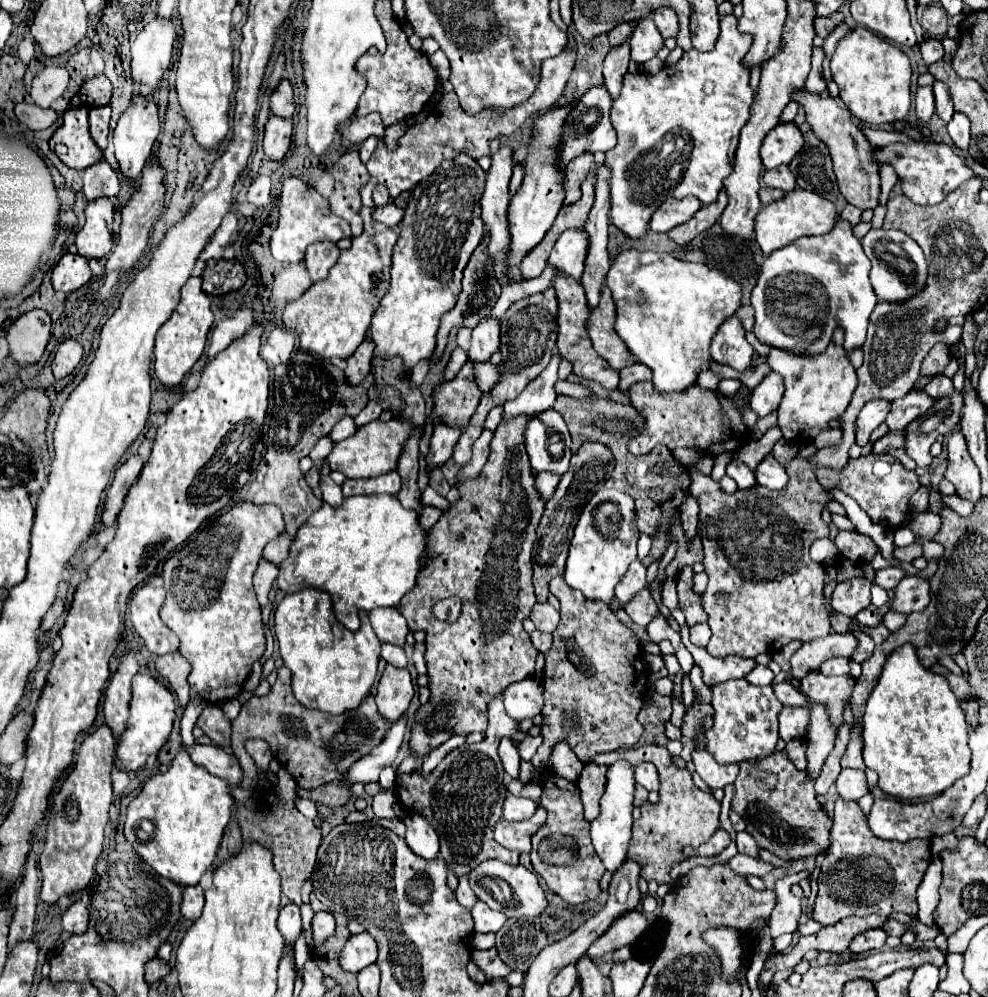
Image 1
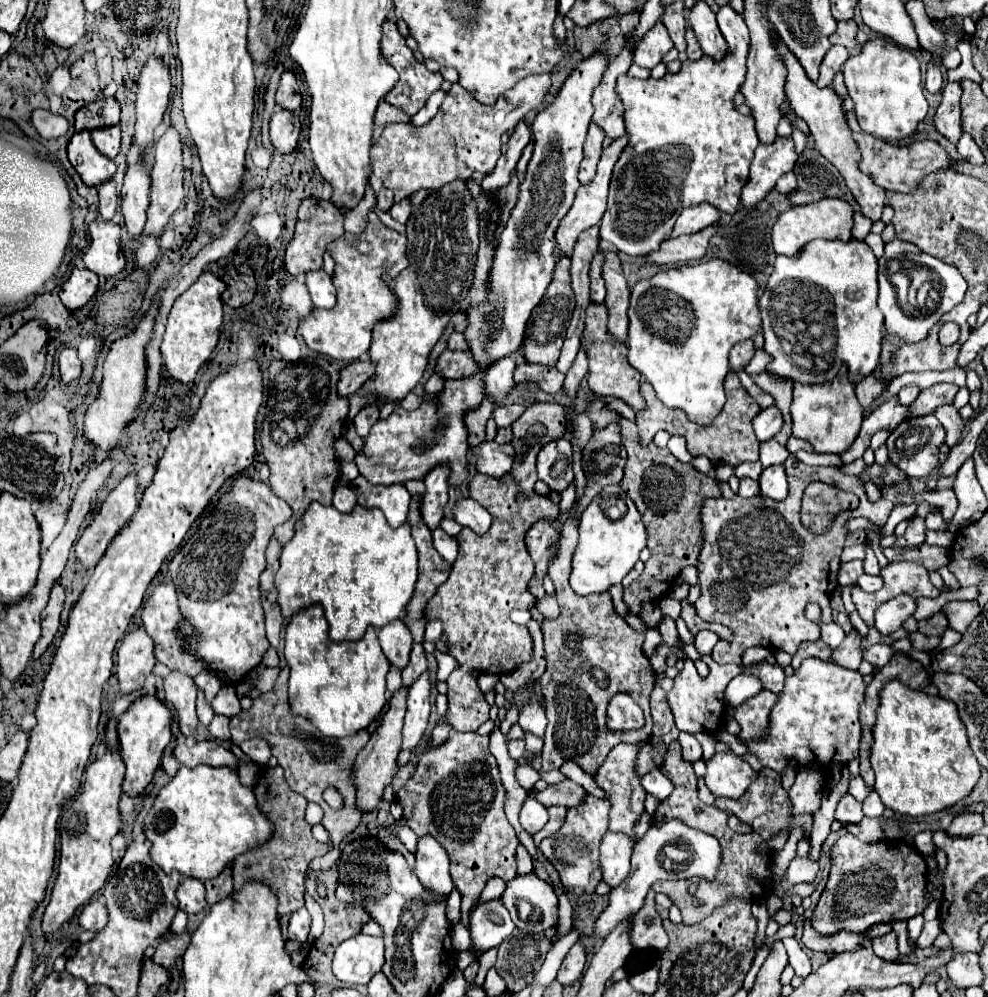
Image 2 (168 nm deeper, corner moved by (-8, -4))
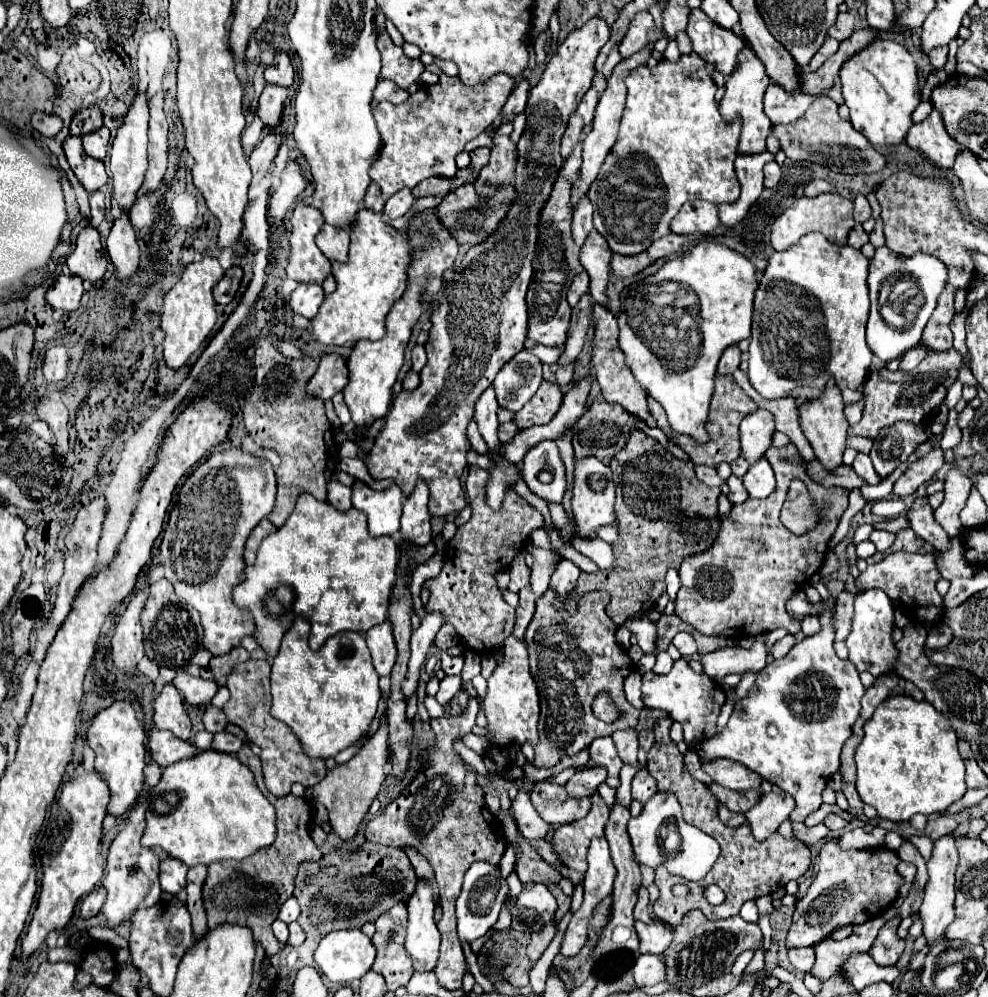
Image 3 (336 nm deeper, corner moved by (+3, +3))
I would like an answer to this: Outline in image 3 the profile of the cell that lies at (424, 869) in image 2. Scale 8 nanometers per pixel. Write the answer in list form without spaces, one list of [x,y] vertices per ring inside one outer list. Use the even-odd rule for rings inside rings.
[[[418,877],[416,889],[408,899],[408,935],[406,949],[416,971],[432,971],[436,967],[440,933],[434,923],[432,887]]]

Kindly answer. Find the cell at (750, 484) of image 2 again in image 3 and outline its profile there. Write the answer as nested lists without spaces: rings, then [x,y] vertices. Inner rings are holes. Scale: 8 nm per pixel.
[[[730,475],[726,483],[728,483],[728,487],[730,487],[728,499],[730,499],[732,503],[740,503],[740,501],[746,501],[746,499],[748,499],[748,491],[744,489],[744,485],[742,485],[742,479],[740,479],[740,477]]]

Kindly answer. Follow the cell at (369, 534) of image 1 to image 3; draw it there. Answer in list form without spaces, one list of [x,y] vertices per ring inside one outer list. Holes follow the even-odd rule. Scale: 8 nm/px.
[[[302,493],[284,527],[276,529],[262,541],[256,563],[252,567],[246,567],[244,583],[238,585],[238,589],[234,589],[234,601],[238,603],[238,607],[250,609],[256,621],[254,639],[270,655],[278,653],[282,635],[298,615],[306,617],[312,625],[310,647],[320,649],[324,641],[336,635],[338,631],[360,633],[386,619],[390,593],[396,583],[398,551],[400,549],[392,537],[372,537],[368,533],[366,517],[358,509],[338,511],[332,509],[328,501],[318,501],[310,493]]]

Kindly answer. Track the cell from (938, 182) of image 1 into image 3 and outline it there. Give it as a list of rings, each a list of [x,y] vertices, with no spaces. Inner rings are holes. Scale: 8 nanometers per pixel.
[[[826,95],[818,97],[810,105],[810,109],[804,113],[804,117],[800,117],[796,123],[772,125],[772,129],[774,129],[774,135],[780,139],[780,145],[786,157],[792,159],[794,163],[810,161],[810,163],[824,165],[836,173],[850,173],[850,175],[878,173],[888,165],[886,155],[876,151],[872,143],[866,137],[862,137],[862,133],[856,133],[850,121],[840,119],[838,105]]]

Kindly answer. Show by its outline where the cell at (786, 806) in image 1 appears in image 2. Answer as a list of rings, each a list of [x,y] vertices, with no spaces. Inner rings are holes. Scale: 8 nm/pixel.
[[[763,770],[759,778],[747,788],[747,792],[741,798],[717,798],[715,806],[719,810],[725,810],[729,814],[735,814],[741,822],[749,824],[757,834],[761,834],[763,840],[771,840],[779,830],[791,830],[793,826],[803,826],[805,834],[811,834],[813,826],[813,816],[811,814],[801,814],[801,816],[791,816],[791,802],[787,792],[781,786],[781,776],[775,774],[773,770]]]

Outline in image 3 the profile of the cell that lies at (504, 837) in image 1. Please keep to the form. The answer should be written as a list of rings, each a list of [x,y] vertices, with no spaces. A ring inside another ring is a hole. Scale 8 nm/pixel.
[[[536,783],[532,789],[532,803],[540,817],[548,823],[566,825],[588,815],[590,799],[572,799],[564,787],[552,783]]]

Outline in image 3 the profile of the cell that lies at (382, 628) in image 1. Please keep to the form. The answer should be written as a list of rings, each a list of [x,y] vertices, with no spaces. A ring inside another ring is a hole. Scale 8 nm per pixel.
[[[384,621],[372,627],[370,631],[366,631],[366,643],[372,653],[378,675],[390,675],[396,663],[396,641],[394,641],[390,621]]]

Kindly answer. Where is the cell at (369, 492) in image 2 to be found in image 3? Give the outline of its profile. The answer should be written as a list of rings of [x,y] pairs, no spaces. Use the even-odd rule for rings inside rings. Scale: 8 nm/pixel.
[[[354,479],[352,505],[368,515],[368,531],[372,537],[394,535],[400,529],[404,499],[406,497],[398,485],[384,491],[374,491],[364,481]]]

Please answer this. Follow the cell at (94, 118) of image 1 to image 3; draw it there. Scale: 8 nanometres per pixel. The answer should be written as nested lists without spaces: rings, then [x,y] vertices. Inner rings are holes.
[[[108,127],[86,133],[86,137],[82,137],[82,145],[84,145],[86,155],[90,155],[94,159],[104,159],[106,151],[108,151],[108,139],[110,139]]]

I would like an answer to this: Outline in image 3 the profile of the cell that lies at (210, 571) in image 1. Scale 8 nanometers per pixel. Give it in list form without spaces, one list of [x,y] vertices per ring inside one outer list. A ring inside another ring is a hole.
[[[240,449],[212,453],[208,461],[200,463],[188,475],[188,479],[178,491],[178,503],[170,511],[164,529],[160,561],[166,569],[166,579],[172,583],[176,595],[200,613],[204,627],[204,649],[208,649],[212,655],[230,653],[234,647],[240,647],[240,641],[244,637],[252,637],[252,633],[256,631],[252,613],[248,609],[240,609],[234,603],[232,591],[236,585],[244,581],[246,539],[252,533],[252,529],[274,509],[274,501],[276,501],[276,477],[272,465]]]

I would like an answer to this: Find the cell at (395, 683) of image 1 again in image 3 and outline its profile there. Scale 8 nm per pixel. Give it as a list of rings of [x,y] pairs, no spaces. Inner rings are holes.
[[[384,715],[380,719],[378,731],[360,747],[360,751],[348,763],[336,765],[318,785],[312,787],[312,797],[314,801],[320,801],[328,809],[332,831],[336,835],[340,835],[342,839],[350,839],[358,831],[360,821],[368,813],[374,797],[378,795],[386,779],[388,767],[390,767],[390,747],[388,747],[388,721]]]

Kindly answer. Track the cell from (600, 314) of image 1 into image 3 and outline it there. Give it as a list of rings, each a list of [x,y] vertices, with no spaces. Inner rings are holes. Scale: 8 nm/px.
[[[592,231],[588,235],[588,241],[584,243],[584,249],[580,249],[580,263],[590,275],[590,293],[594,301],[608,307],[606,297],[606,285],[610,277],[610,259],[612,251],[608,249],[608,243],[604,237],[600,237],[598,231]]]

